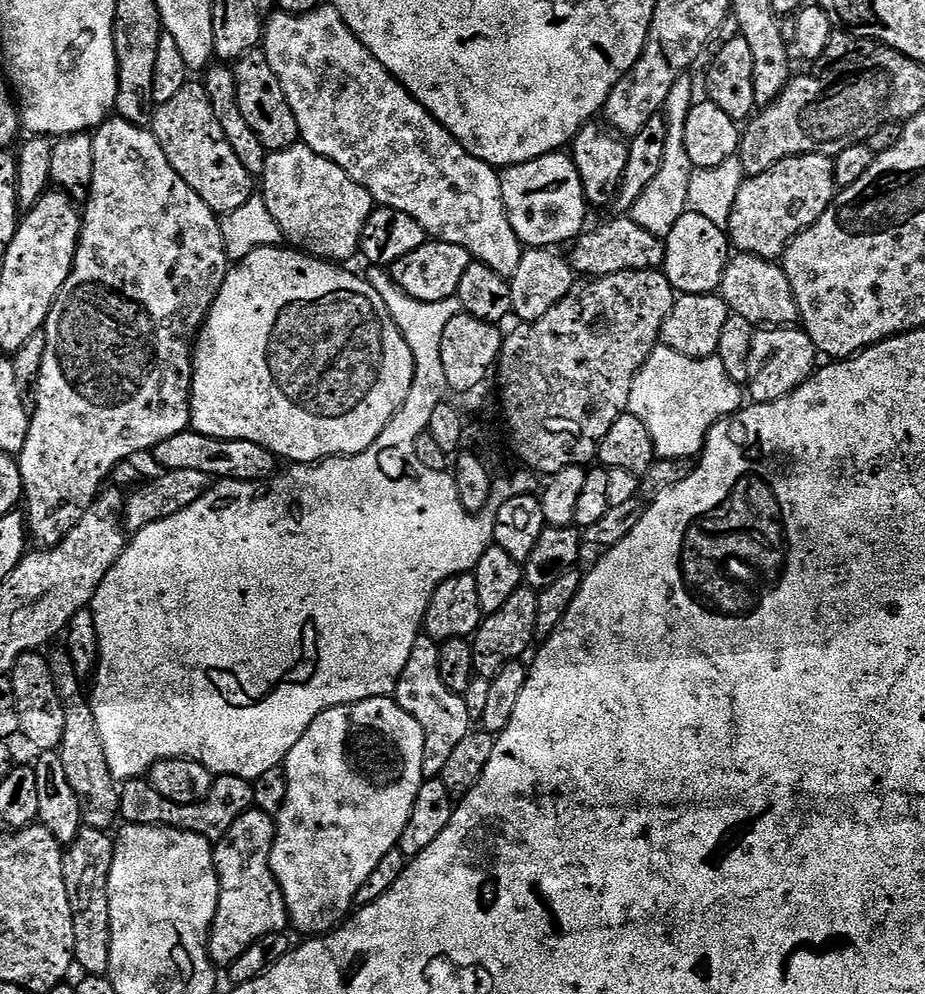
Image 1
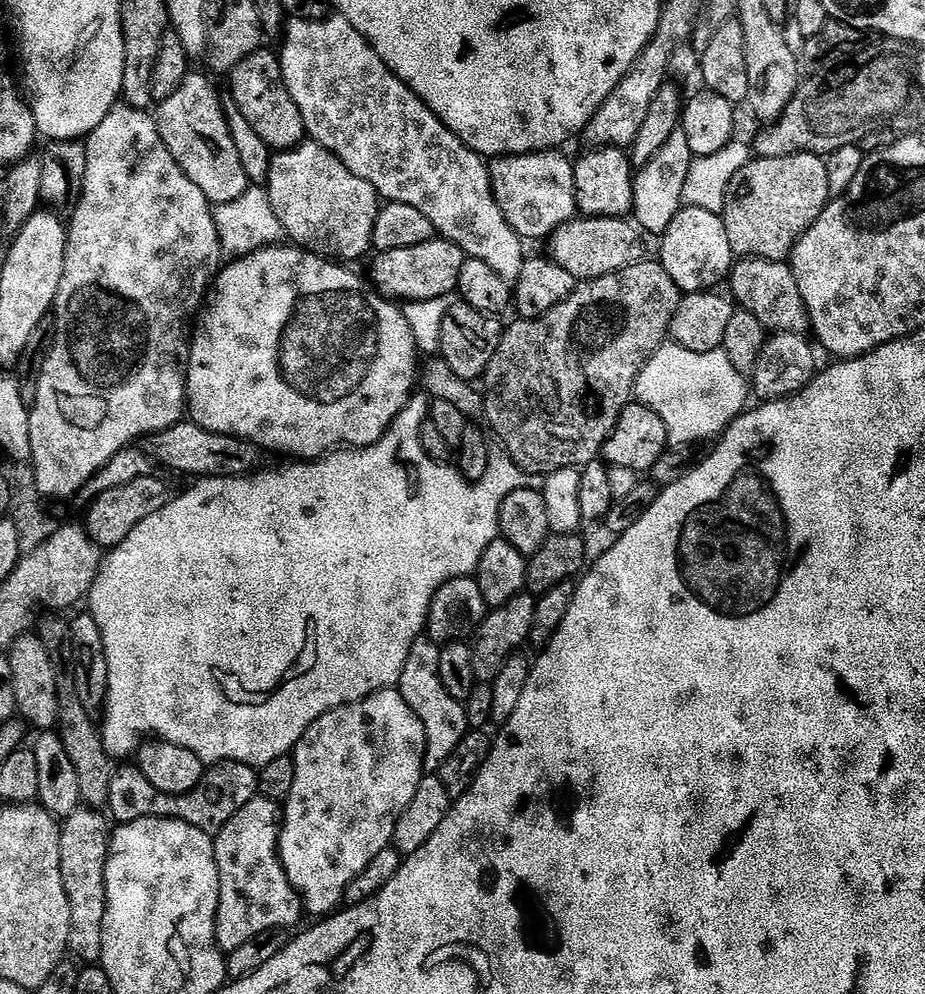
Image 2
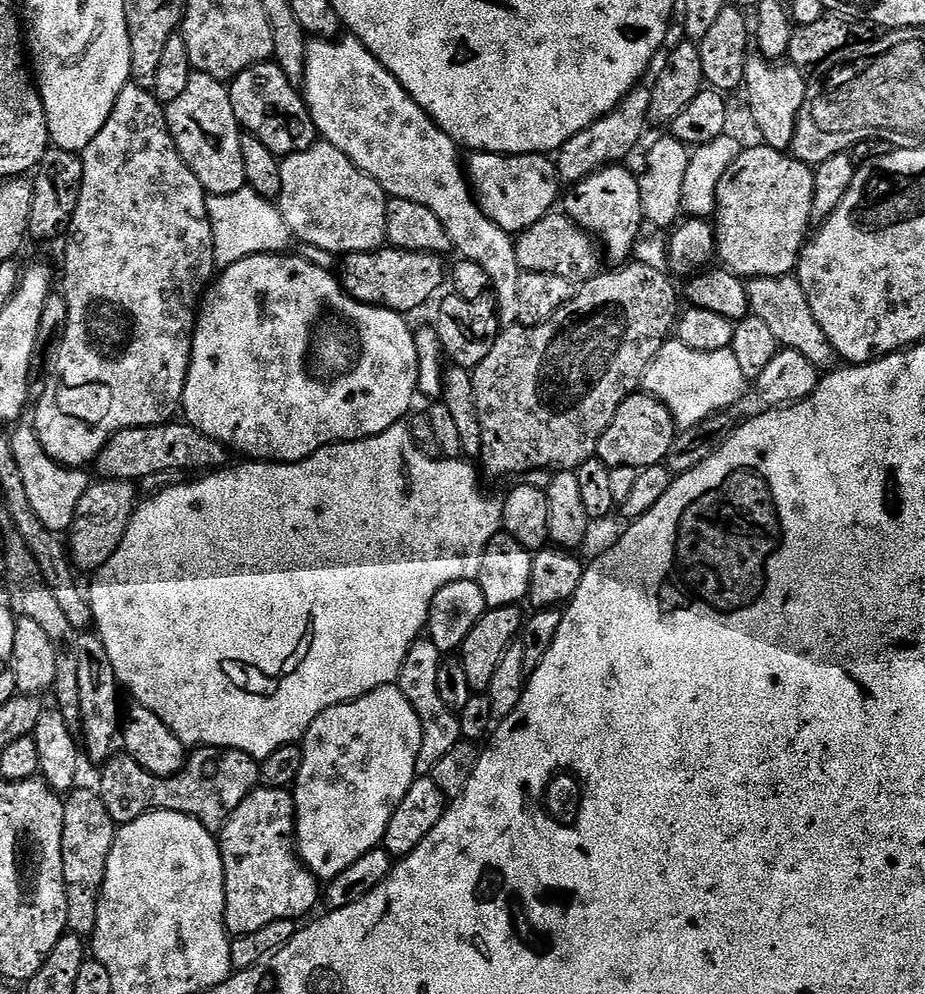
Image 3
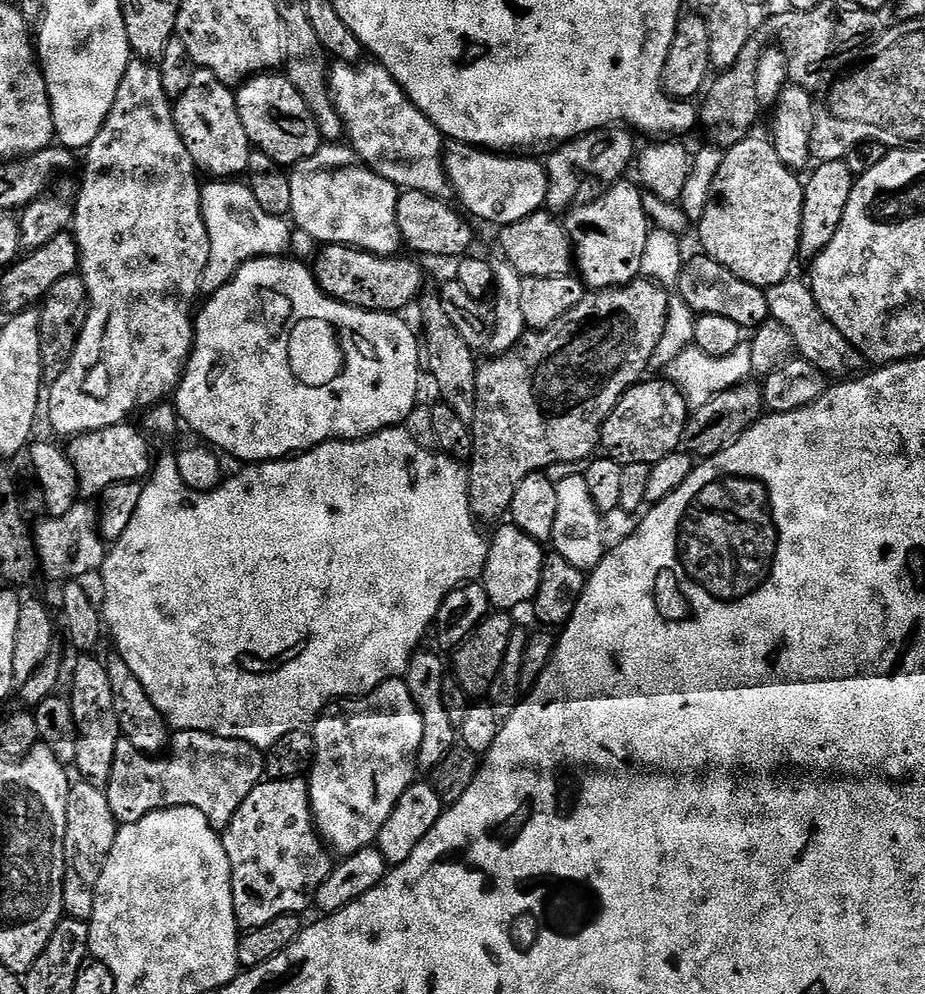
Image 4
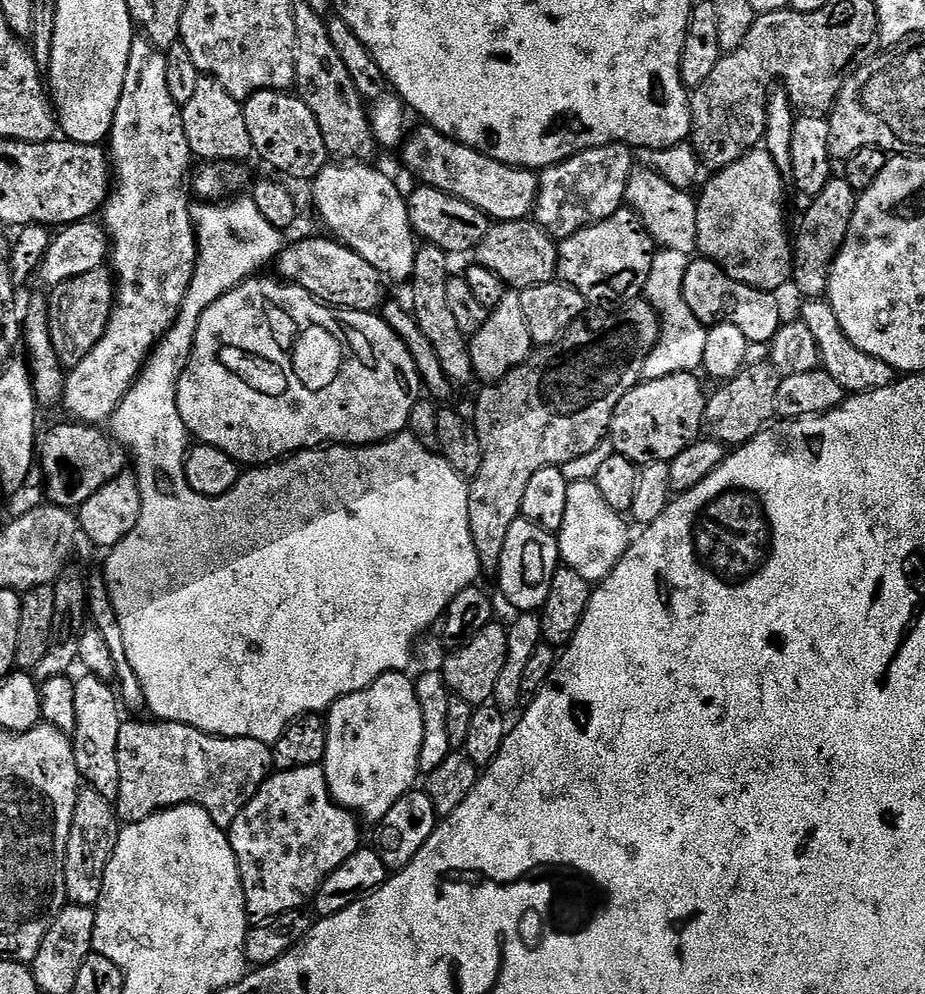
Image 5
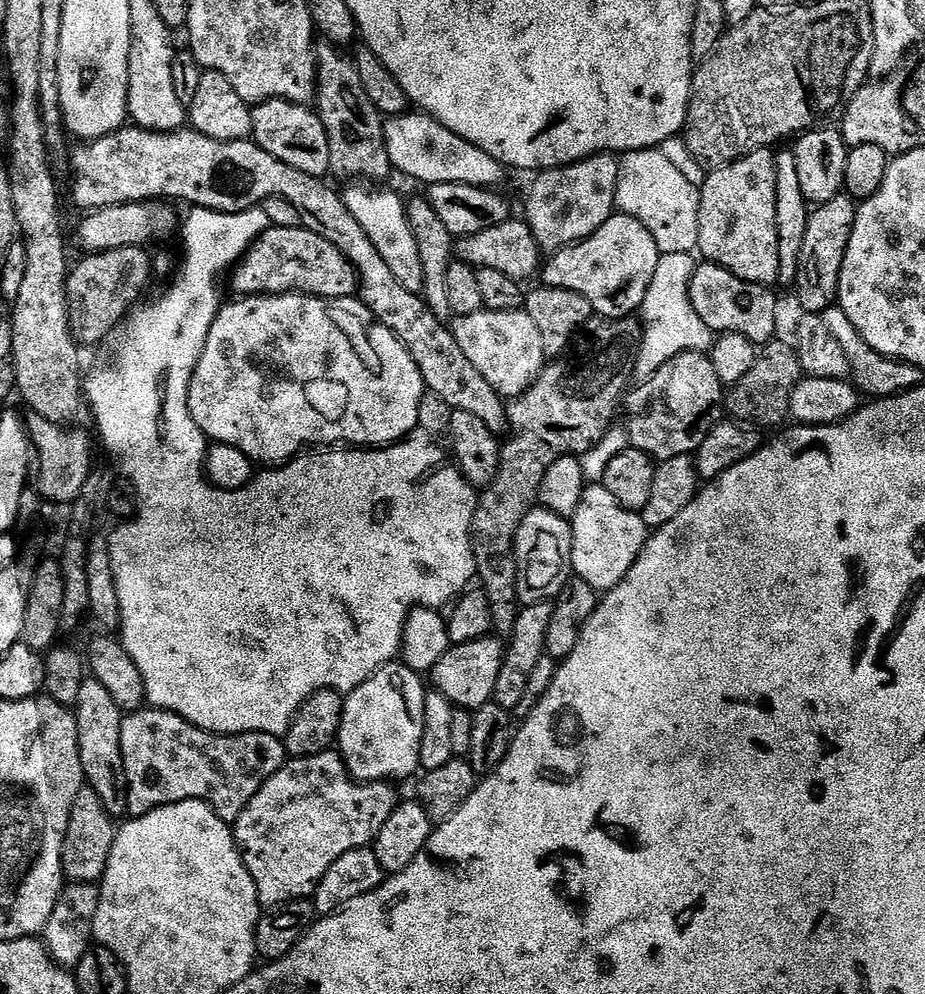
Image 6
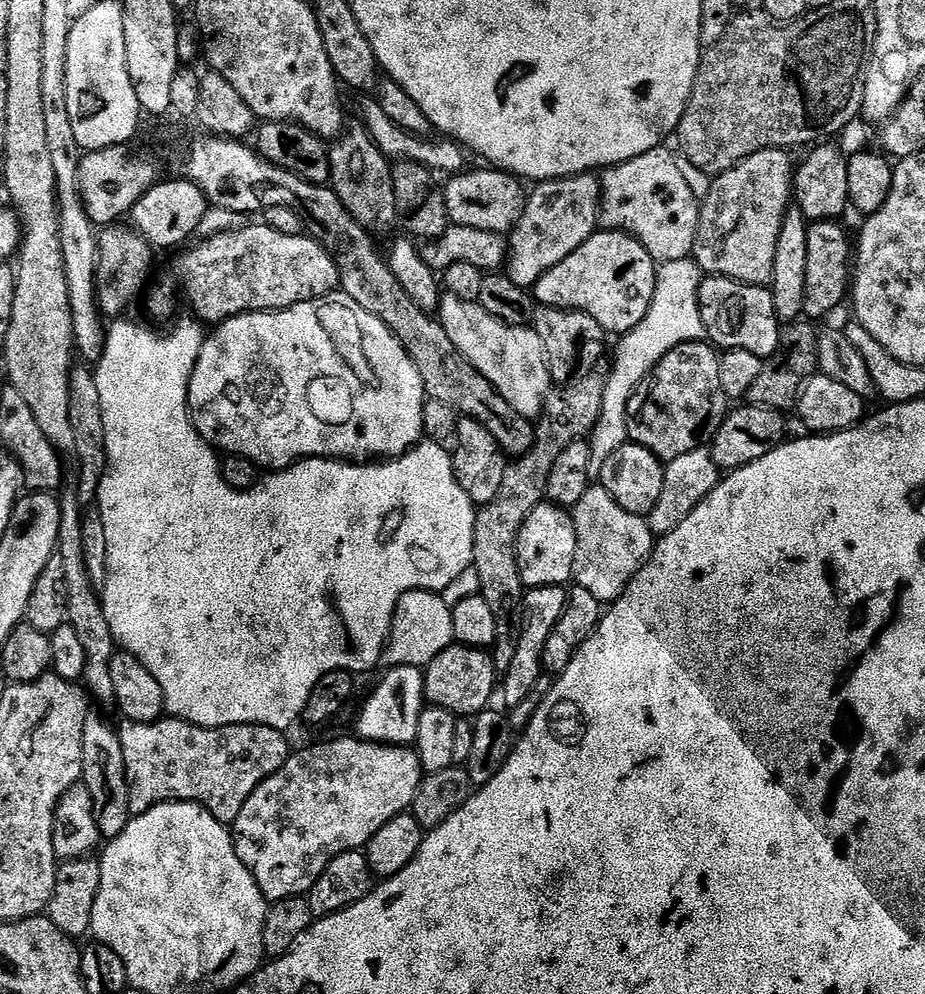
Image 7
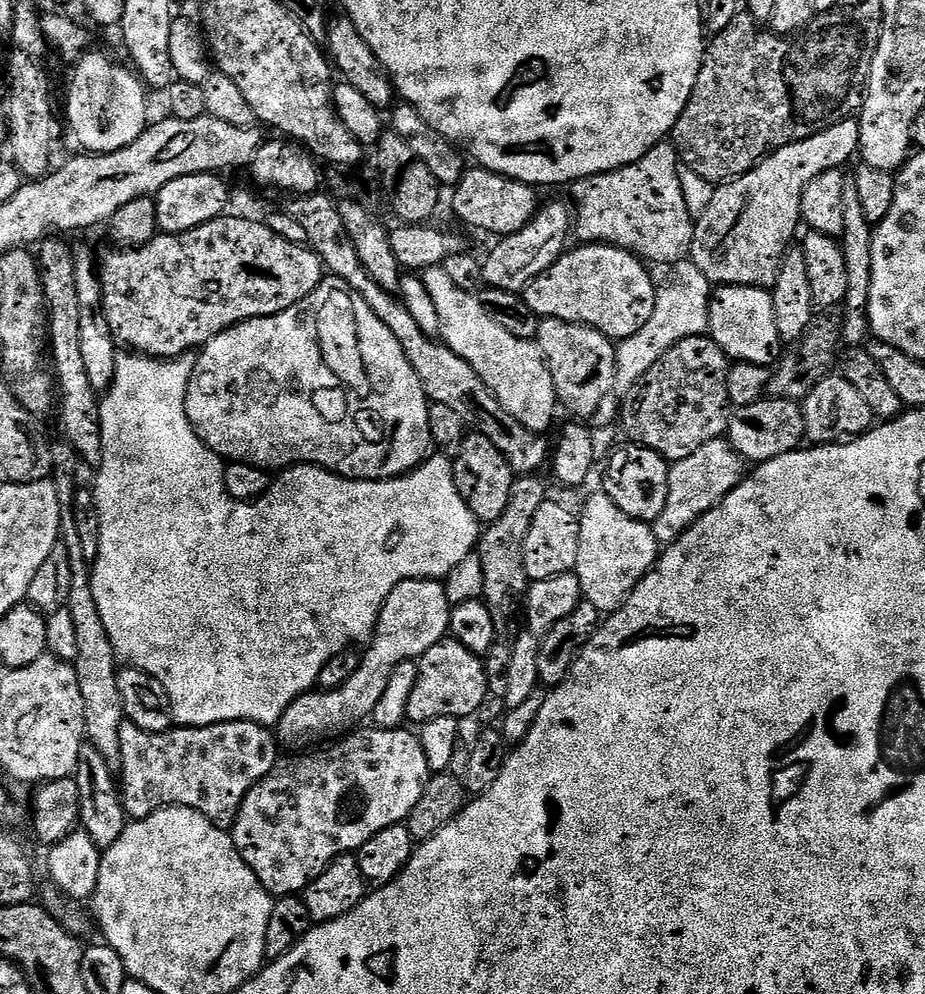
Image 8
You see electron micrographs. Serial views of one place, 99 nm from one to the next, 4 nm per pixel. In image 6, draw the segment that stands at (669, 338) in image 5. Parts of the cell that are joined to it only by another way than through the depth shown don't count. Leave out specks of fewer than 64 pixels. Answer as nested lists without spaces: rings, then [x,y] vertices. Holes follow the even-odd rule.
[[[691,253],[661,255],[640,311],[645,324],[642,346],[636,359],[635,377],[639,381],[651,379],[666,362],[680,353],[707,353],[715,344],[714,333],[696,314],[689,298],[689,288],[697,265],[697,259]]]

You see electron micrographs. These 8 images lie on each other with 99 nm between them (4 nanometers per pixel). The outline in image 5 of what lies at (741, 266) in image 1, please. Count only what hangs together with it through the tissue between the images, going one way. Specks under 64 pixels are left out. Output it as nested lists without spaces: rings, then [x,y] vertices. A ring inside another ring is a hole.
[[[808,298],[803,303],[802,321],[810,328],[810,333],[817,342],[817,353],[820,355],[819,367],[828,372],[830,378],[834,378],[834,382],[838,382],[838,386],[844,388],[845,393],[869,392],[882,386],[888,386],[897,379],[896,369],[882,362],[882,358],[862,354],[862,350],[858,350],[858,346],[854,346],[854,342],[846,338],[846,330],[838,326],[838,318],[834,318],[834,310],[828,305],[827,299]]]

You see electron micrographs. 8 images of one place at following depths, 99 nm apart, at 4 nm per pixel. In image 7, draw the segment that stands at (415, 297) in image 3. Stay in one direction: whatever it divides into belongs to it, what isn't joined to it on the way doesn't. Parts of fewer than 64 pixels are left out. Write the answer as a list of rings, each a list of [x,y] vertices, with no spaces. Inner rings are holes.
[[[262,222],[249,228],[240,227],[209,235],[205,244],[189,247],[189,252],[176,264],[176,276],[184,287],[189,306],[196,311],[193,312],[195,319],[208,326],[219,326],[247,312],[280,312],[295,304],[329,296],[340,288],[340,275],[334,258],[311,236],[278,234],[278,230],[270,230],[270,226]]]

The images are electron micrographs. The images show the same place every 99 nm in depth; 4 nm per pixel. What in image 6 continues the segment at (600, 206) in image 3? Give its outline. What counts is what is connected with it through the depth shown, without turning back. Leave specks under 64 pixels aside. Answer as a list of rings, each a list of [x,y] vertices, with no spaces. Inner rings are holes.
[[[614,214],[601,228],[594,230],[590,238],[571,244],[569,248],[563,248],[561,252],[551,253],[542,268],[542,277],[544,276],[542,284],[545,288],[557,288],[581,295],[590,302],[595,315],[605,316],[611,320],[623,320],[641,311],[661,255],[650,230],[646,230],[646,226],[638,222],[638,218]]]

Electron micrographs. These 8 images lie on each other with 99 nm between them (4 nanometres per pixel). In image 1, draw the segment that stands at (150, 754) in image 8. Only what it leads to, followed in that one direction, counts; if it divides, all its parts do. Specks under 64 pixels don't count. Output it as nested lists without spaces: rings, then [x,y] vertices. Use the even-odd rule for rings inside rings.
[[[216,776],[212,781],[210,794],[206,794],[204,800],[187,806],[166,802],[166,798],[157,794],[152,789],[152,785],[144,778],[127,781],[119,789],[119,793],[119,819],[121,821],[128,820],[124,822],[132,826],[155,824],[170,828],[183,828],[186,832],[196,832],[198,835],[204,836],[209,842],[221,840],[226,834],[226,830],[230,830],[230,826],[234,826],[236,819],[253,807],[253,785],[237,776]]]

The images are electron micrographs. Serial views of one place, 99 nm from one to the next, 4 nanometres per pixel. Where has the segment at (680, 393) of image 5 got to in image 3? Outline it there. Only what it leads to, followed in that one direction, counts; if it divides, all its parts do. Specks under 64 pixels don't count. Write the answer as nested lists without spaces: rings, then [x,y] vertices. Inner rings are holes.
[[[637,390],[624,399],[622,406],[618,406],[610,426],[606,426],[602,438],[598,438],[595,459],[610,469],[630,466],[639,470],[663,464],[677,435],[678,429],[668,407],[647,392]]]

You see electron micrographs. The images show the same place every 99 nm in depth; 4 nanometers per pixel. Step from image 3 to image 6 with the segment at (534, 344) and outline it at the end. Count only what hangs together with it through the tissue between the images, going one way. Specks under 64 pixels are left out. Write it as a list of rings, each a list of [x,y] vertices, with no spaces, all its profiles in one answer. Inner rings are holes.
[[[594,315],[572,340],[563,355],[545,363],[540,377],[520,396],[507,405],[507,431],[512,437],[503,441],[500,449],[500,469],[494,482],[479,493],[476,513],[472,519],[472,553],[476,563],[479,587],[488,595],[493,621],[511,622],[516,619],[516,531],[526,514],[537,503],[542,478],[554,462],[563,456],[580,456],[595,446],[613,427],[616,407],[621,407],[636,375],[636,359],[642,346],[644,324],[636,318],[611,320]]]

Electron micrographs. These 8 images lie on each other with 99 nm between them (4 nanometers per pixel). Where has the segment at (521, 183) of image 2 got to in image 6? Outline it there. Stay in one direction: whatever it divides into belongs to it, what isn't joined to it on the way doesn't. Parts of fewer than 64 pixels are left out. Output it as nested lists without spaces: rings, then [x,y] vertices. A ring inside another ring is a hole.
[[[412,110],[403,116],[393,116],[385,119],[384,141],[386,142],[386,154],[390,154],[390,162],[397,173],[409,176],[412,180],[417,180],[421,186],[430,184],[465,184],[474,188],[485,188],[487,190],[499,189],[499,184],[503,182],[506,169],[504,165],[490,158],[486,150],[466,142],[458,134],[443,128],[433,116],[421,114]]]

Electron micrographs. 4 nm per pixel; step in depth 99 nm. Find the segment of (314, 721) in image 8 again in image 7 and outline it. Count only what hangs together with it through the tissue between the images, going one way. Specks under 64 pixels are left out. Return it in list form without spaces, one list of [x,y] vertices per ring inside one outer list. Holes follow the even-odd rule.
[[[407,592],[398,602],[392,615],[392,629],[388,631],[388,642],[382,657],[385,665],[394,668],[423,669],[442,650],[454,643],[452,609],[448,608],[438,592]]]

